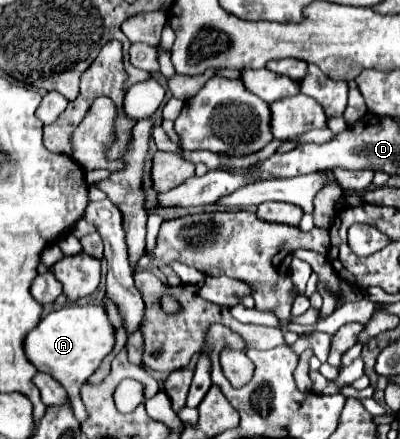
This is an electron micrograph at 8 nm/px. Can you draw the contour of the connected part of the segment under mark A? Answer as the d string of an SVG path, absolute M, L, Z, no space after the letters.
M66 305L48 313L24 339L24 353L28 361L42 373L52 375L68 393L76 419L84 423L88 419L86 407L80 399L84 381L100 367L102 359L114 347L114 329L108 323L102 305Z

